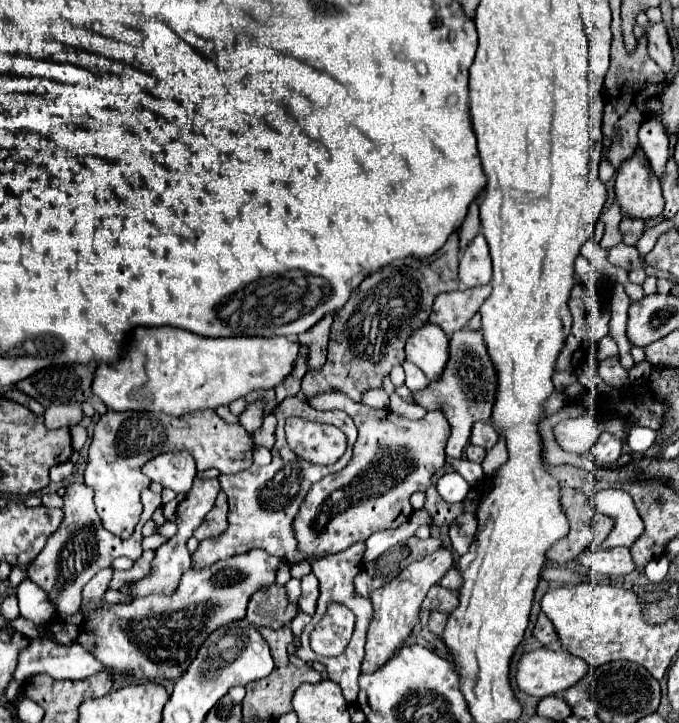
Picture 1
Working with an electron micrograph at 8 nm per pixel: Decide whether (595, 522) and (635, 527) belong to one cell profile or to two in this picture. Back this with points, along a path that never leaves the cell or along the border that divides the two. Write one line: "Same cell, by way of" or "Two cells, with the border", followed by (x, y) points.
Two cells, with the border (590, 548), (592, 544), (600, 545), (608, 537), (611, 527), (613, 527), (612, 518), (601, 513), (595, 505), (595, 495), (603, 487)

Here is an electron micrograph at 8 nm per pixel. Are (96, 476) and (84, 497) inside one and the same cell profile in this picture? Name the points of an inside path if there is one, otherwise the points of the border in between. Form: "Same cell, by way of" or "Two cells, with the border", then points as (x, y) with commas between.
Two cells, with the border (84, 483), (92, 486), (95, 490), (96, 510), (105, 528)

